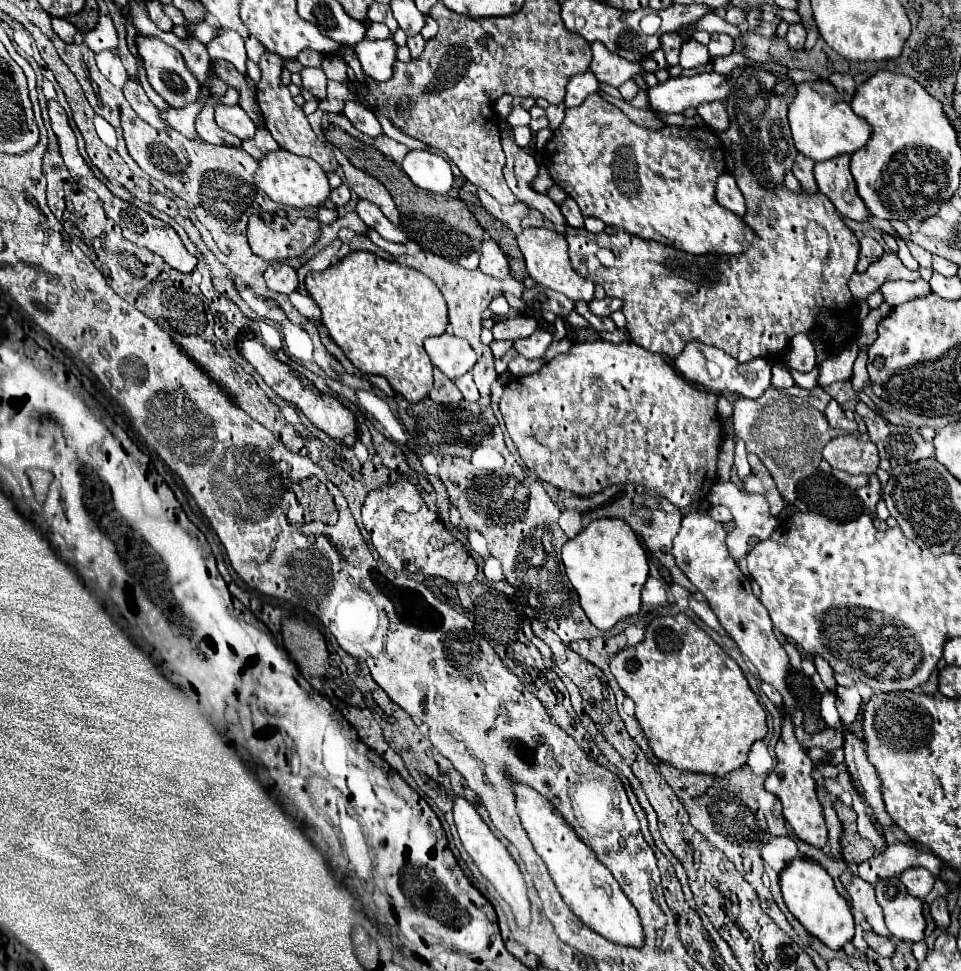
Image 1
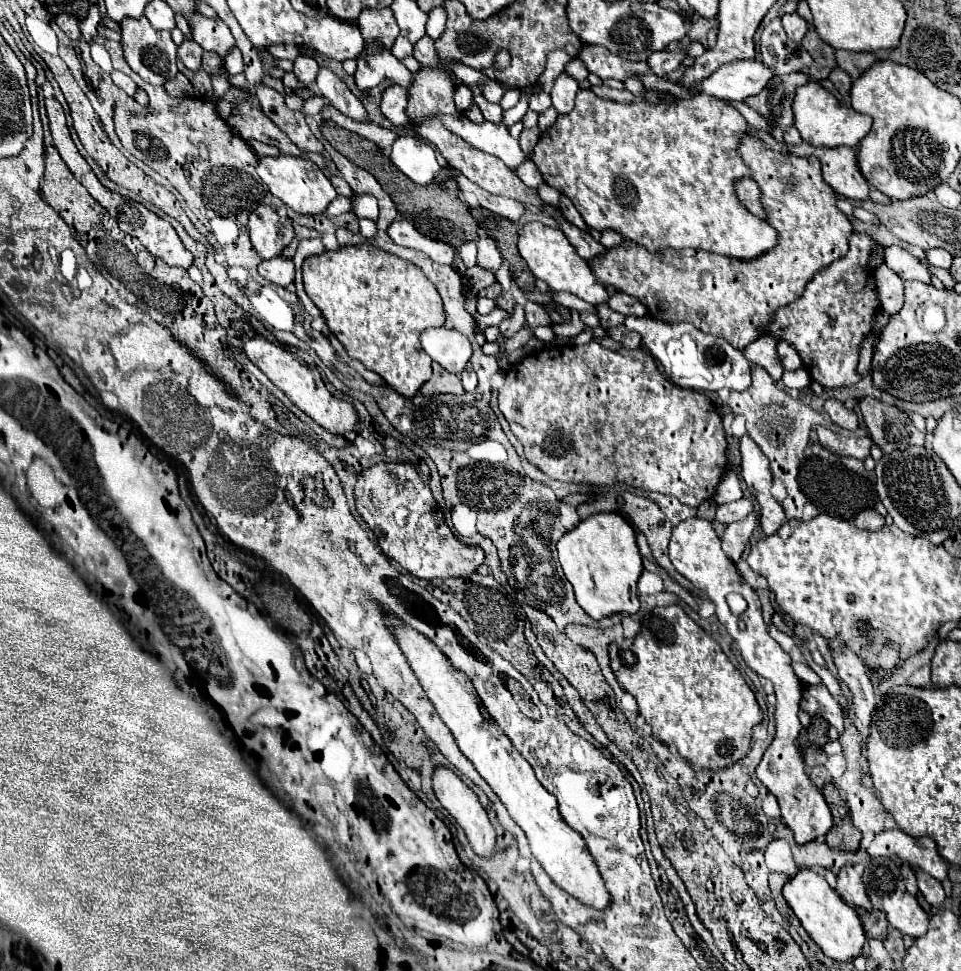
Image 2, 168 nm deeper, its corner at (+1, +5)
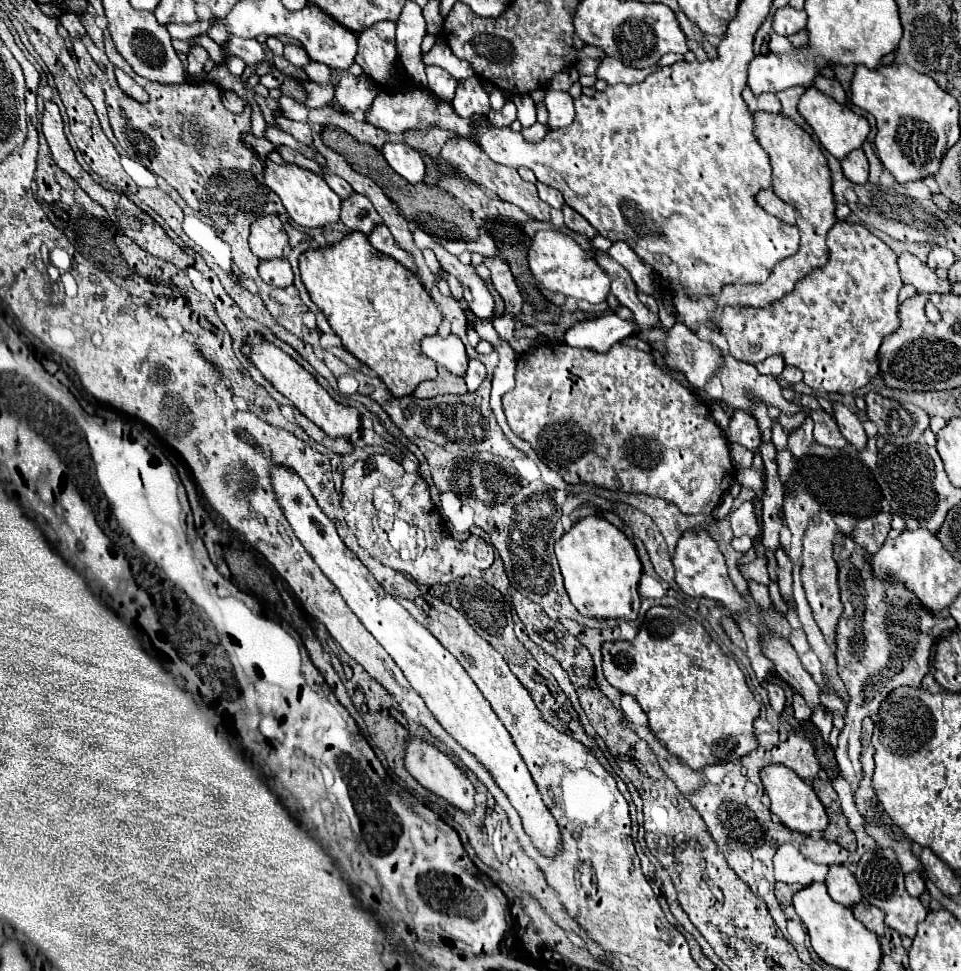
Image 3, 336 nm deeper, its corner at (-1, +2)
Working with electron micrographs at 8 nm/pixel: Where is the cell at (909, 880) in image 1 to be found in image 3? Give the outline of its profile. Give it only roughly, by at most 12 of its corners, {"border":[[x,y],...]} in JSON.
{"border":[[917,872],[905,874],[905,888],[919,898],[925,882]]}

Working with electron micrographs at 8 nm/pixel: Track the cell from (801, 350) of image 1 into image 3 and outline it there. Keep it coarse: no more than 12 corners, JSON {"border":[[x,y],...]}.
{"border":[[769,356],[757,364],[761,374],[781,376],[785,362],[781,356]]}

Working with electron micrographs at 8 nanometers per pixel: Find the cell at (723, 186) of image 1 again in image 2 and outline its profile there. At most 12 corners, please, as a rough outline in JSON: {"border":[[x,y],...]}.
{"border":[[753,179],[735,183],[737,197],[757,217],[767,219],[761,189]]}

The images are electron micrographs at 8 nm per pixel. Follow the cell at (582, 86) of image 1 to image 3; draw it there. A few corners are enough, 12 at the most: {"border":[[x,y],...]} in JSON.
{"border":[[547,90],[549,128],[573,122],[569,92]]}

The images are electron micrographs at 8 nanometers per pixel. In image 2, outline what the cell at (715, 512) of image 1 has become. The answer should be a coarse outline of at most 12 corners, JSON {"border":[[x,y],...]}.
{"border":[[743,497],[717,507],[717,521],[737,523],[753,511],[753,503]]}

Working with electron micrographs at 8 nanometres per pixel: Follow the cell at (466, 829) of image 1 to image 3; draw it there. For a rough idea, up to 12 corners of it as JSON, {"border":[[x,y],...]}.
{"border":[[411,740],[409,774],[431,794],[471,814],[475,788],[435,746]]}

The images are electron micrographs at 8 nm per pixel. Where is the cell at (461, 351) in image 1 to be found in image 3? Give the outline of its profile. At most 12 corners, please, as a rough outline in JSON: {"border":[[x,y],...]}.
{"border":[[455,334],[425,336],[421,348],[439,366],[467,372],[465,344]]}

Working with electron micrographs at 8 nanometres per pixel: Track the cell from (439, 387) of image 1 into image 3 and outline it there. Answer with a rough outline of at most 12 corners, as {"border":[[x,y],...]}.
{"border":[[437,366],[435,380],[417,386],[413,396],[467,394],[465,380]]}

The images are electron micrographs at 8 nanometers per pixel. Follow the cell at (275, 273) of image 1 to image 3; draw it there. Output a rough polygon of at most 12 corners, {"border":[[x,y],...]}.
{"border":[[287,258],[259,264],[259,276],[277,288],[293,284]]}

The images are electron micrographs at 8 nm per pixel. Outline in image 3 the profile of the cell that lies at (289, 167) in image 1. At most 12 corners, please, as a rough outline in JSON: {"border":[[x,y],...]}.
{"border":[[265,160],[265,184],[295,224],[339,222],[341,198],[319,174]]}

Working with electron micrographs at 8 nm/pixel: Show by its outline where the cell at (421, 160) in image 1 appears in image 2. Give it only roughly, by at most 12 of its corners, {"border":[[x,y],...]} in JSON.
{"border":[[409,135],[393,141],[389,159],[417,185],[441,169],[435,151]]}

